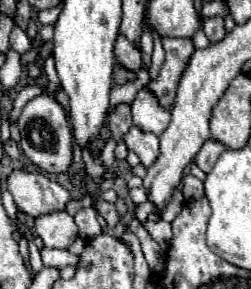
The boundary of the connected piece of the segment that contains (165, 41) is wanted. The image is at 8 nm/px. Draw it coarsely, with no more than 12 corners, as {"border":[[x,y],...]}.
{"border":[[162,37],[166,61],[146,89],[160,107],[176,101],[180,77],[192,57],[192,39]]}

